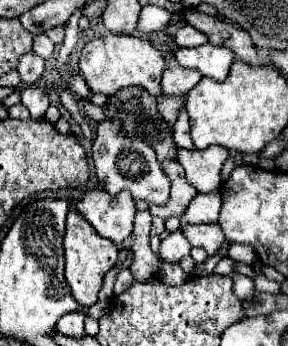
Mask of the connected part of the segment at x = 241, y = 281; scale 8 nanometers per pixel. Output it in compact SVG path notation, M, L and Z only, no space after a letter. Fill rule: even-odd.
M235 273L235 275L231 275L231 279L233 279L233 293L239 297L239 299L245 299L247 295L251 295L251 293L255 293L253 289L253 283L251 283L251 277L245 277L245 275L239 275L239 273Z

